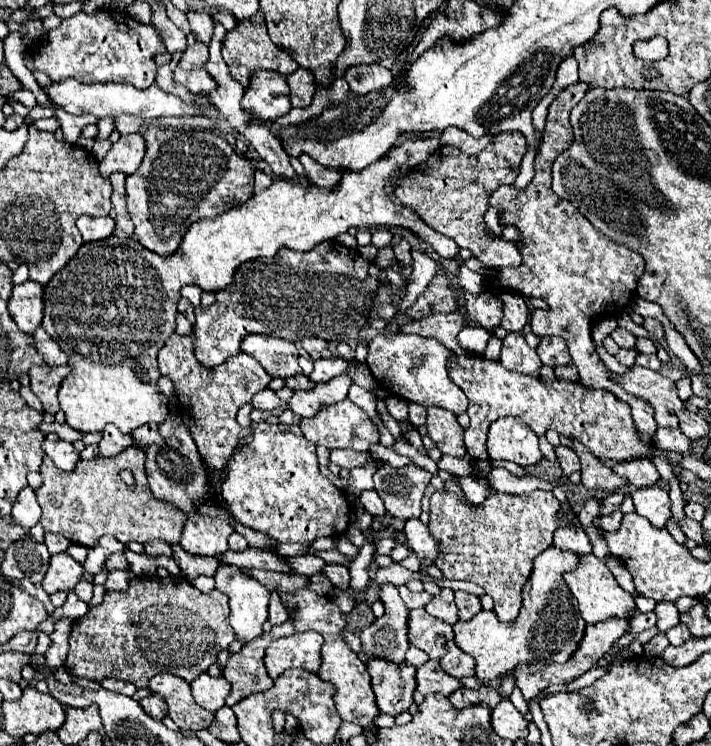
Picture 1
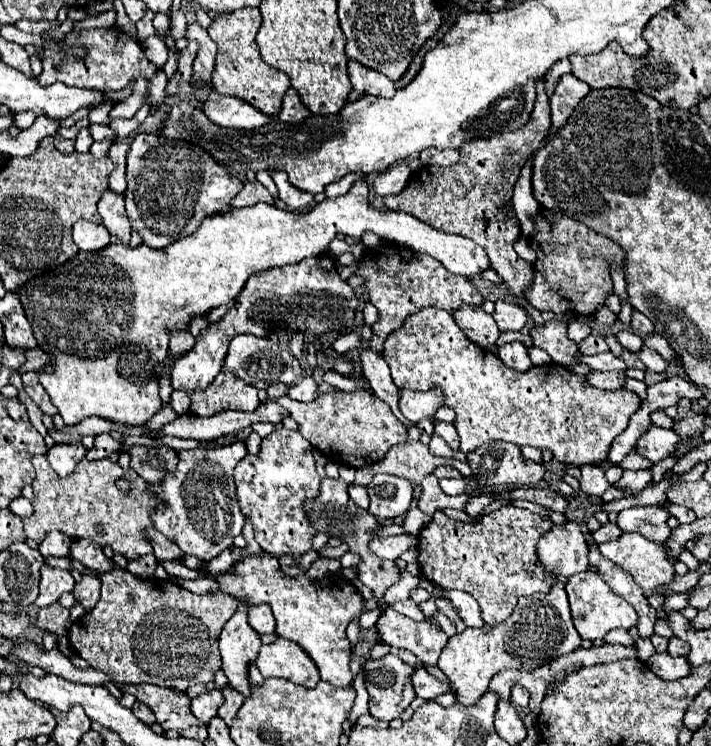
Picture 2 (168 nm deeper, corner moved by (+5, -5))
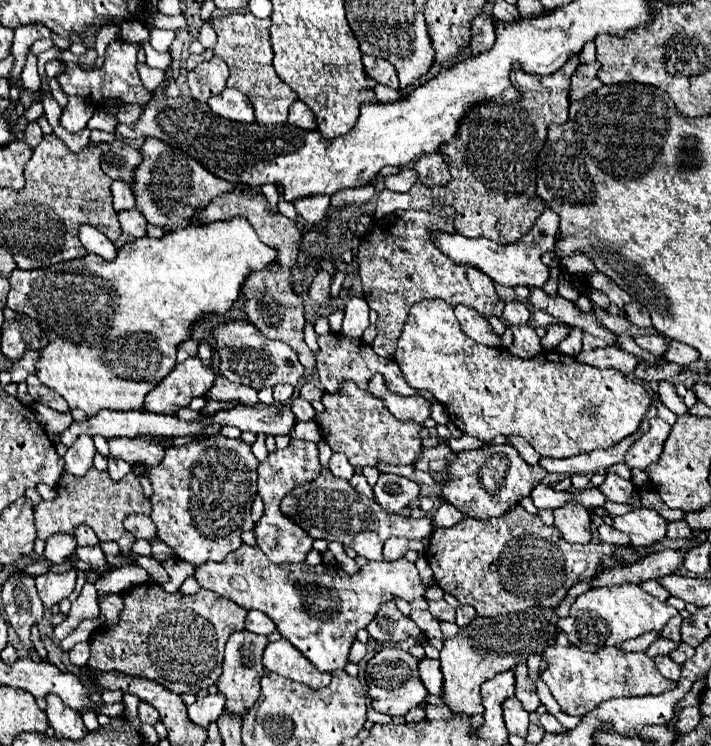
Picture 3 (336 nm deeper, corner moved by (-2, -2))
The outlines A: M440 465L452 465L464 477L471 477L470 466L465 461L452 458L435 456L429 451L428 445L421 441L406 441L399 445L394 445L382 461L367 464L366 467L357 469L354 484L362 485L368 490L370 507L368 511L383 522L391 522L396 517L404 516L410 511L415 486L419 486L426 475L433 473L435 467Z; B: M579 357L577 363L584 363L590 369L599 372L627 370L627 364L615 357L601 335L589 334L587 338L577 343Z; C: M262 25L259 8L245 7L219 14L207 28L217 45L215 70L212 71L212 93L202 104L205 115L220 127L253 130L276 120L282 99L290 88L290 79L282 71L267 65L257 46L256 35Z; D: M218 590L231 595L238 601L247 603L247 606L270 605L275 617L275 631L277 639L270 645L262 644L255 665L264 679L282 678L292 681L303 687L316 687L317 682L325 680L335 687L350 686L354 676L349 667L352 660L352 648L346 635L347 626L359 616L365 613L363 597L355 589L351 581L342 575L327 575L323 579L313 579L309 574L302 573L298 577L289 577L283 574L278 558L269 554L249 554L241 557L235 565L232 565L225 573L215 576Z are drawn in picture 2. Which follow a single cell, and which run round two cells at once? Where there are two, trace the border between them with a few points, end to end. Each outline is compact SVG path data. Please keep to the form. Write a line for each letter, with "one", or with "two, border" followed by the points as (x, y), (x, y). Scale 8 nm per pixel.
A: two, border (414, 486), (406, 478), (388, 473), (378, 473), (370, 480), (366, 488)
B: two, border (608, 350), (594, 354), (580, 354)
C: two, border (212, 90), (214, 89), (221, 94), (238, 96), (265, 114), (276, 117)
D: two, border (278, 637), (293, 640), (314, 662), (320, 679)

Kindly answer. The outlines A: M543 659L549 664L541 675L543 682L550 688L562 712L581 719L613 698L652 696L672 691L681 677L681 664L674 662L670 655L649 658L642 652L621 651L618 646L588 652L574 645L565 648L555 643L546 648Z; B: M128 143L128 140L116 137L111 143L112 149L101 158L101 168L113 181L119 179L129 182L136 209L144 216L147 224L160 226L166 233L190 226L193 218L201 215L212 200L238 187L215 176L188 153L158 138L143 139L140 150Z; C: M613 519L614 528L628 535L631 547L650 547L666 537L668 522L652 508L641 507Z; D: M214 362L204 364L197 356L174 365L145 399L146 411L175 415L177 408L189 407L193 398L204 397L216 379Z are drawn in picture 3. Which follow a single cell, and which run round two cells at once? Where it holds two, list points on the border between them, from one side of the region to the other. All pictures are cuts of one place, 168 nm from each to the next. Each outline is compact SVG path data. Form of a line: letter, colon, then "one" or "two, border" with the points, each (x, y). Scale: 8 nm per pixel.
A: two, border (653, 658), (655, 667), (665, 677), (676, 682)
B: two, border (140, 150), (141, 160), (132, 170), (131, 185)
C: one
D: one

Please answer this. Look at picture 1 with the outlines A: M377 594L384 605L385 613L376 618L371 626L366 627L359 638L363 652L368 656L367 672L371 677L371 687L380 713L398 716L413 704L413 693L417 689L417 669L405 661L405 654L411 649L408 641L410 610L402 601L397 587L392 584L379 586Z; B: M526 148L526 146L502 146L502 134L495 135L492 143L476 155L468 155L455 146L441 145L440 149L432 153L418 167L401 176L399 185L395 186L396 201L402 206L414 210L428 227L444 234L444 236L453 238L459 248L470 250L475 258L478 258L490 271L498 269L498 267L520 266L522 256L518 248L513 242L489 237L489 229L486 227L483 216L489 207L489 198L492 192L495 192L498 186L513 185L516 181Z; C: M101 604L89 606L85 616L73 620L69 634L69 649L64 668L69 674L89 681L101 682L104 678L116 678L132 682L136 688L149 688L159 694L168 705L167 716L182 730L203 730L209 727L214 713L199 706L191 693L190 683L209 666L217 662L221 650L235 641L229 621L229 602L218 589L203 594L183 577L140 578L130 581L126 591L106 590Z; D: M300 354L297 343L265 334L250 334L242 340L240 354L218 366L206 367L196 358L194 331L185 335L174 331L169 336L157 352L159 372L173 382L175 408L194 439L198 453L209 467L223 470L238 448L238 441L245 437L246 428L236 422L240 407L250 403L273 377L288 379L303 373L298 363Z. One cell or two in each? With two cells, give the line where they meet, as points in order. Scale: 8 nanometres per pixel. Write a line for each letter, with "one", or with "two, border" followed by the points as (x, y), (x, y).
A: two, border (368, 659), (374, 656), (395, 663), (402, 663), (404, 660)
B: one
C: two, border (189, 683), (175, 674), (159, 672), (148, 681), (147, 686)
D: two, border (241, 351), (248, 353), (272, 377)

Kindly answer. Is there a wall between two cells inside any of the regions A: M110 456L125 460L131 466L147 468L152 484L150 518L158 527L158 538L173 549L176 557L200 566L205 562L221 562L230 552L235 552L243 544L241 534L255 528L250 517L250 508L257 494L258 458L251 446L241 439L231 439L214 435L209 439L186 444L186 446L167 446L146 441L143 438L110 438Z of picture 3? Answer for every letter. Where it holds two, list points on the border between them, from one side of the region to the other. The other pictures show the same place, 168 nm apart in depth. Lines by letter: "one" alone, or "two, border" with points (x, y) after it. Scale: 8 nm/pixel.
A: two, border (166, 445), (158, 463), (148, 470)

